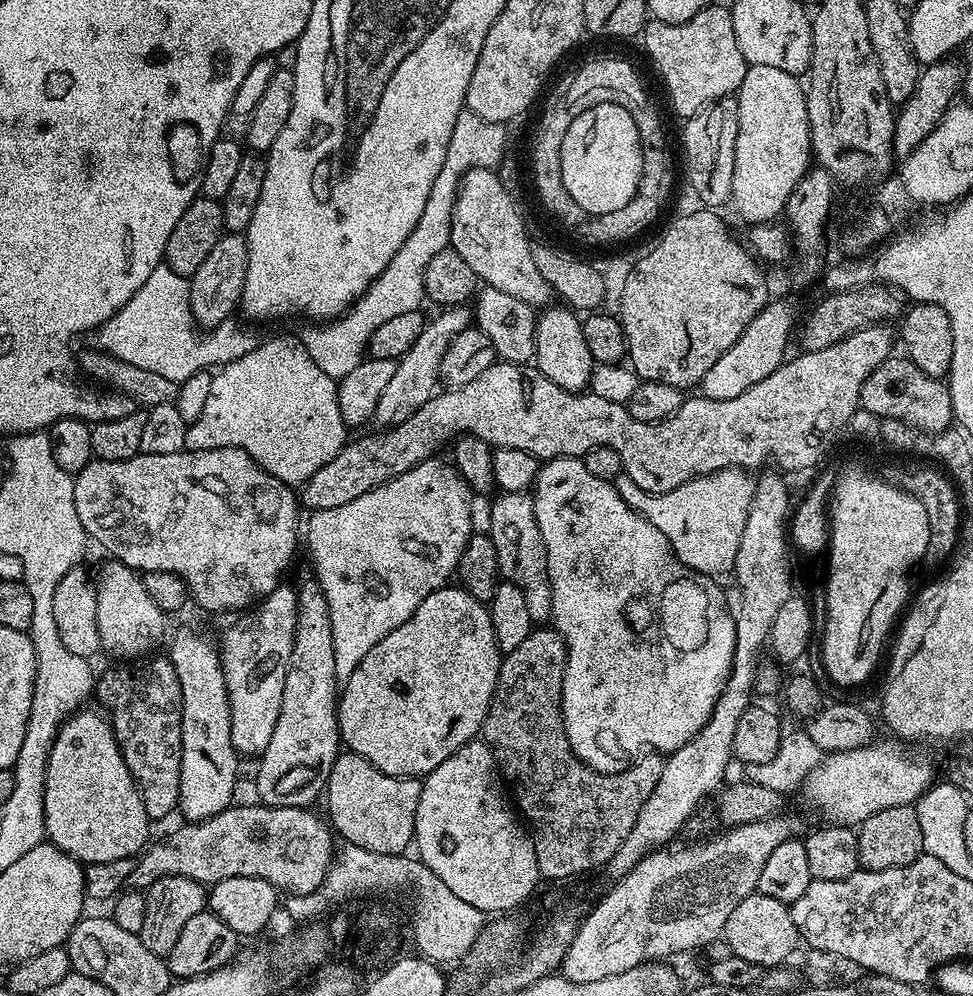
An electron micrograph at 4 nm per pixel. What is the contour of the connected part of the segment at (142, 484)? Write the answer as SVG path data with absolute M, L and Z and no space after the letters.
M215 448L214 450L206 450L205 452L190 452L182 451L175 452L174 454L150 454L135 456L129 460L119 460L118 462L110 462L109 460L97 460L93 458L89 464L83 468L81 472L75 473L74 476L74 510L78 510L78 518L82 522L85 533L89 537L92 536L101 544L102 547L108 551L107 555L113 560L120 560L128 568L135 568L137 572L143 574L145 572L157 572L158 570L166 570L167 572L173 572L178 574L184 579L184 585L188 588L188 595L191 603L196 603L198 607L205 608L208 612L232 612L235 608L239 610L247 610L257 602L264 599L265 596L270 595L271 592L281 583L280 575L288 568L288 563L292 560L292 555L296 552L296 539L301 539L302 536L302 520L300 524L299 516L302 513L301 505L298 503L298 496L295 491L289 485L284 484L278 478L271 476L266 470L262 470L256 463L254 463L246 453L241 452L239 448Z

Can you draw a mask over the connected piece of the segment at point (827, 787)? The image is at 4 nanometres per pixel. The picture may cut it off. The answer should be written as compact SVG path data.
M873 742L865 748L827 753L804 780L805 802L821 812L828 824L841 826L859 826L870 814L878 814L878 810L890 806L915 805L933 783L932 768L907 756L899 748L901 745L896 744Z

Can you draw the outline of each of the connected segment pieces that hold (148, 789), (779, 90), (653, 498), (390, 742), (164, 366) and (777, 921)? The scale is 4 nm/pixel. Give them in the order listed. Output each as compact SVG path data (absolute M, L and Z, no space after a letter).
M158 657L145 659L133 672L118 666L99 677L94 688L152 820L177 809L181 784L181 684L171 659Z
M750 64L746 70L746 78L742 78L740 91L735 93L736 109L738 110L738 142L734 142L734 182L732 183L732 195L730 197L731 207L736 207L736 212L744 220L749 220L749 225L766 224L777 219L785 211L787 199L794 193L795 187L807 174L813 163L812 135L810 134L810 122L808 121L808 97L806 88L797 77L786 74L786 70L777 70L774 66L758 66Z
M727 468L709 476L699 476L697 480L659 494L642 490L623 474L614 483L620 497L635 512L640 512L666 534L674 554L686 567L713 578L720 578L723 572L731 573L756 489L753 477L745 469Z
M445 586L434 590L429 596L422 598L418 610L414 610L414 614L410 614L410 618L406 618L406 622L402 622L402 626L390 630L390 634L386 634L386 638L382 638L382 642L378 642L378 646L374 646L374 650L370 650L370 654L366 654L366 658L362 658L362 662L358 662L358 666L354 666L354 674L350 674L350 678L343 681L338 692L336 706L336 717L343 747L349 752L366 758L366 762L370 762L375 768L382 770L382 774L401 778L427 776L429 772L442 766L442 762L446 762L446 758L450 758L450 754L454 754L454 750L458 750L463 744L468 744L481 735L484 719L498 682L501 659L502 653L494 638L494 626L489 605L483 600L474 598L459 586Z
M166 266L158 267L146 282L118 310L95 329L95 347L151 373L170 378L179 386L203 368L215 369L242 358L254 346L254 339L235 319L228 319L211 330L201 330L191 312L189 281Z
M755 891L751 892L738 906L734 906L734 911L730 913L730 918L726 918L726 926L722 933L723 943L728 943L727 951L738 958L746 958L746 962L754 962L761 970L771 970L783 965L784 960L798 945L794 918L789 905L778 902L778 898L766 898L766 894Z

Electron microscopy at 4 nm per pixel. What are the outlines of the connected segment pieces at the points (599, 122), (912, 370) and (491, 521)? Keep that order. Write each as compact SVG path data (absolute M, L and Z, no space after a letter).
M602 102L601 105L592 106L579 114L570 124L562 141L561 166L562 180L567 190L585 213L596 216L622 209L626 202L635 197L635 191L639 186L639 175L642 174L639 128L634 124L630 111L620 105Z
M899 355L882 362L874 374L866 378L860 391L860 408L875 416L901 420L923 432L944 432L953 427L952 399L947 383L930 374L922 374L922 370L918 370L912 360Z
M501 491L488 512L486 534L494 542L494 554L498 554L498 570L507 583L518 586L533 625L544 626L552 619L552 591L546 566L546 542L542 542L542 530L538 530L538 518L534 518L534 502L528 492Z

